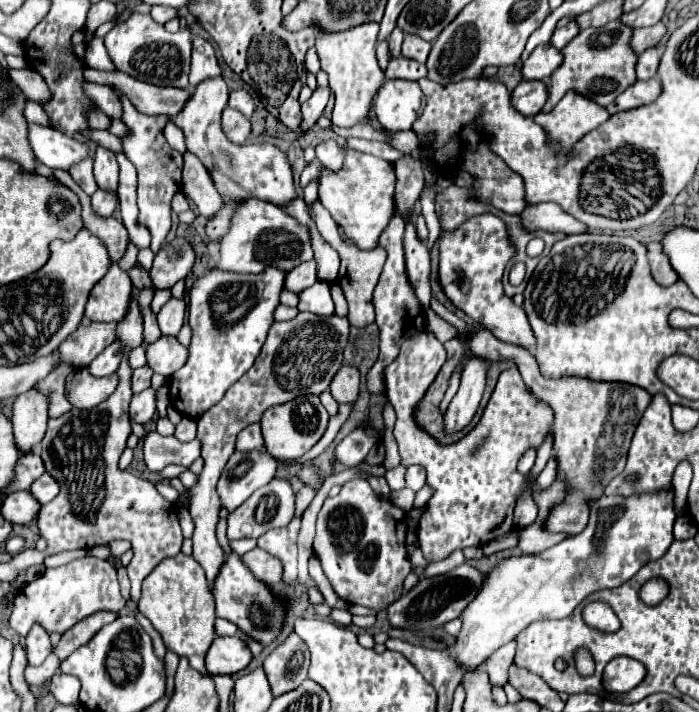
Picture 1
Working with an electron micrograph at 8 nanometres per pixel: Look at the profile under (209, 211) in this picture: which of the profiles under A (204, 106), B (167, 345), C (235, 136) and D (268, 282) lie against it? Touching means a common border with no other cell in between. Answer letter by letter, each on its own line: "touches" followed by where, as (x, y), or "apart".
A: touches (211, 180)
B: apart
C: apart
D: apart

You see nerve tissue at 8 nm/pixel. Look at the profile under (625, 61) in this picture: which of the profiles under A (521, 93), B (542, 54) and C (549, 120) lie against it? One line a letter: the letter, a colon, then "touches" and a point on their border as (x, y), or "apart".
A: touches (548, 95)
B: touches (559, 65)
C: touches (577, 92)

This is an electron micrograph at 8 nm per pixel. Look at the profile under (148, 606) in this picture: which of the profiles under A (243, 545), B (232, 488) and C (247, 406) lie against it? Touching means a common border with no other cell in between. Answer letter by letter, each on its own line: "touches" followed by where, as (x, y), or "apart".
A: apart
B: apart
C: touches (201, 568)

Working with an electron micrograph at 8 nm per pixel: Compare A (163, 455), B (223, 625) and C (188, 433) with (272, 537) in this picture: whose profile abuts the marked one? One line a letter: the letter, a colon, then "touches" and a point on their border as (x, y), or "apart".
A: apart
B: apart
C: apart

